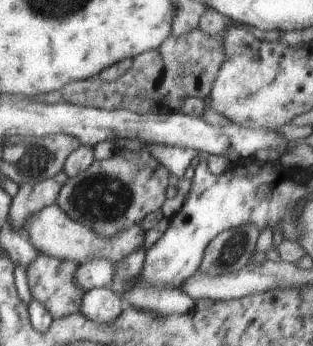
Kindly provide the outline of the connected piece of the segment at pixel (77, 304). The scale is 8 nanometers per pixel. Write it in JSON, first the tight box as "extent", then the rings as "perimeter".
{"extent":[26,252,85,320],"perimeter":[[[39,252],[35,261],[26,269],[33,299],[49,309],[53,320],[80,313],[85,292],[75,285],[77,267],[77,262],[61,261]]]}

